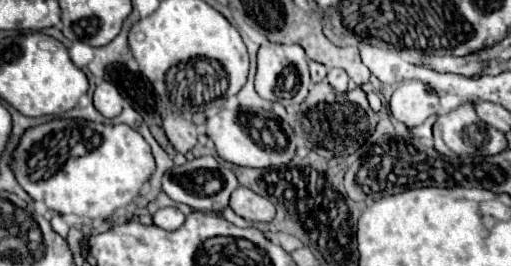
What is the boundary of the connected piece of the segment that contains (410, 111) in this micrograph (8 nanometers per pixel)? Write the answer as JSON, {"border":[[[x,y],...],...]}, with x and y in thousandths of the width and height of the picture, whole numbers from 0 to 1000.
{"border":[[[789,305],[761,380],[765,432],[808,485],[836,440],[859,425],[859,365],[840,350],[824,305]]]}

